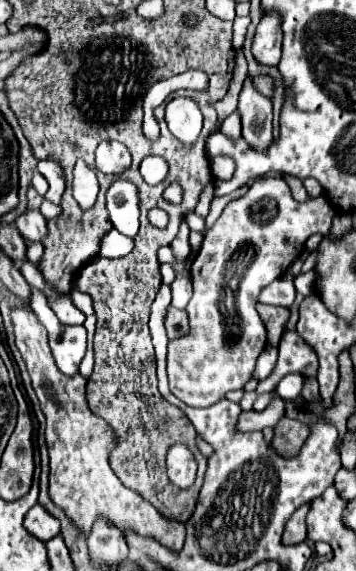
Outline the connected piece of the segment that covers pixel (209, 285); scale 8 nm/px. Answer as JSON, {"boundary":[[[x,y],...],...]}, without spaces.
{"boundary":[[[280,174],[256,178],[242,198],[226,204],[222,216],[206,234],[190,270],[194,284],[194,296],[186,306],[190,318],[190,334],[178,340],[170,340],[168,344],[168,380],[170,390],[178,400],[194,408],[206,408],[222,400],[226,392],[244,388],[244,384],[254,374],[260,352],[266,348],[266,326],[256,312],[260,292],[290,268],[312,234],[328,234],[332,216],[334,210],[324,196],[308,202],[296,202]]]}

